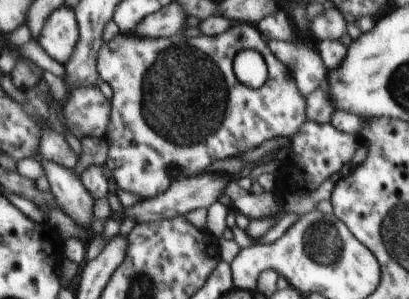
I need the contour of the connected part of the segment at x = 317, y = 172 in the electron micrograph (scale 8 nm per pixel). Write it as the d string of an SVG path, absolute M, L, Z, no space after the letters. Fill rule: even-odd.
M304 121L300 130L290 137L290 144L296 160L300 160L302 164L300 168L306 172L308 188L306 192L297 192L292 195L305 197L315 191L326 179L330 179L334 174L340 174L342 166L351 160L360 143L358 136L340 132L331 123L318 124L314 121Z

